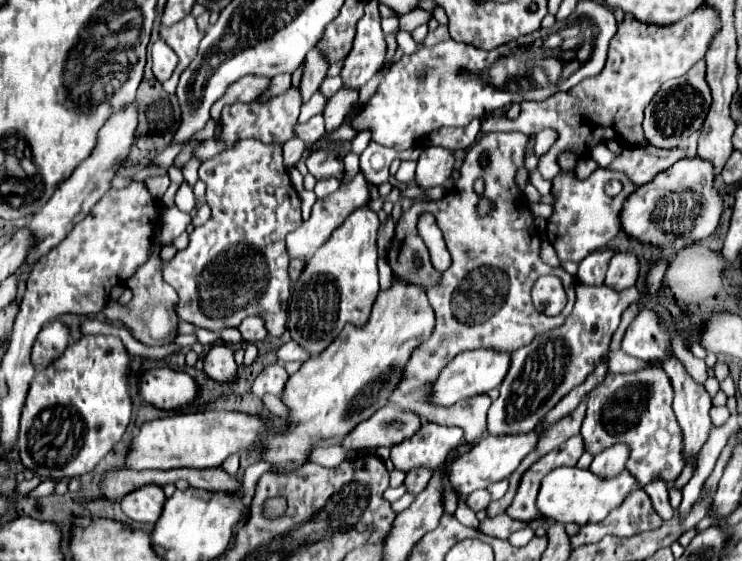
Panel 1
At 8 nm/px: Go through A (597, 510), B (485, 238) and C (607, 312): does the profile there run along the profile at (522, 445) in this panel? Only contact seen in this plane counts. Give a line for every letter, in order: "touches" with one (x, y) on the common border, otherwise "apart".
A: apart
B: touches (479, 439)
C: touches (516, 432)

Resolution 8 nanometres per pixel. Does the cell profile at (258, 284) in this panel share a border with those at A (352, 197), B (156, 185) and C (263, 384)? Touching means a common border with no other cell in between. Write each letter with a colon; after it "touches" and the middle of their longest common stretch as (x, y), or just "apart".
A: touches (285, 240)
B: apart
C: apart

